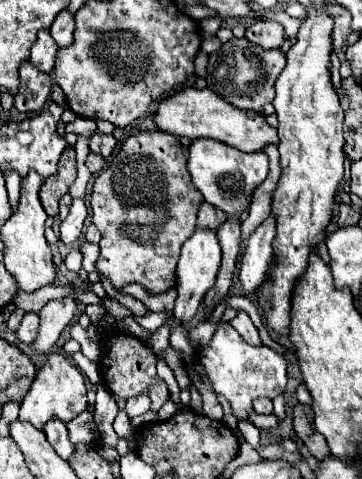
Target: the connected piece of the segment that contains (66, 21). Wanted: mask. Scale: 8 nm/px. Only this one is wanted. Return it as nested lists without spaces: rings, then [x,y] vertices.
[[[63,11],[57,15],[57,19],[49,29],[57,47],[69,47],[73,43],[73,27],[75,27],[75,21],[69,11]]]

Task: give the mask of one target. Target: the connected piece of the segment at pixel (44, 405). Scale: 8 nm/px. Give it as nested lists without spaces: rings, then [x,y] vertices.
[[[51,353],[47,363],[37,371],[37,377],[21,403],[19,421],[27,421],[37,429],[43,429],[49,419],[71,421],[87,409],[87,387],[81,371],[61,353]]]

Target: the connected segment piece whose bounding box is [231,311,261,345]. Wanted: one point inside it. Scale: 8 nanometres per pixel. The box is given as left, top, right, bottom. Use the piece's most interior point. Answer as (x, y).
(242, 323)

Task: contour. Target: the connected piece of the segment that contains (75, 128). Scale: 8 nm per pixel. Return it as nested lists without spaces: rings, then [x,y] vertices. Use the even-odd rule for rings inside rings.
[[[77,117],[77,119],[73,123],[67,125],[66,128],[66,131],[83,135],[84,137],[87,137],[87,139],[89,139],[96,130],[96,121],[83,117]]]

